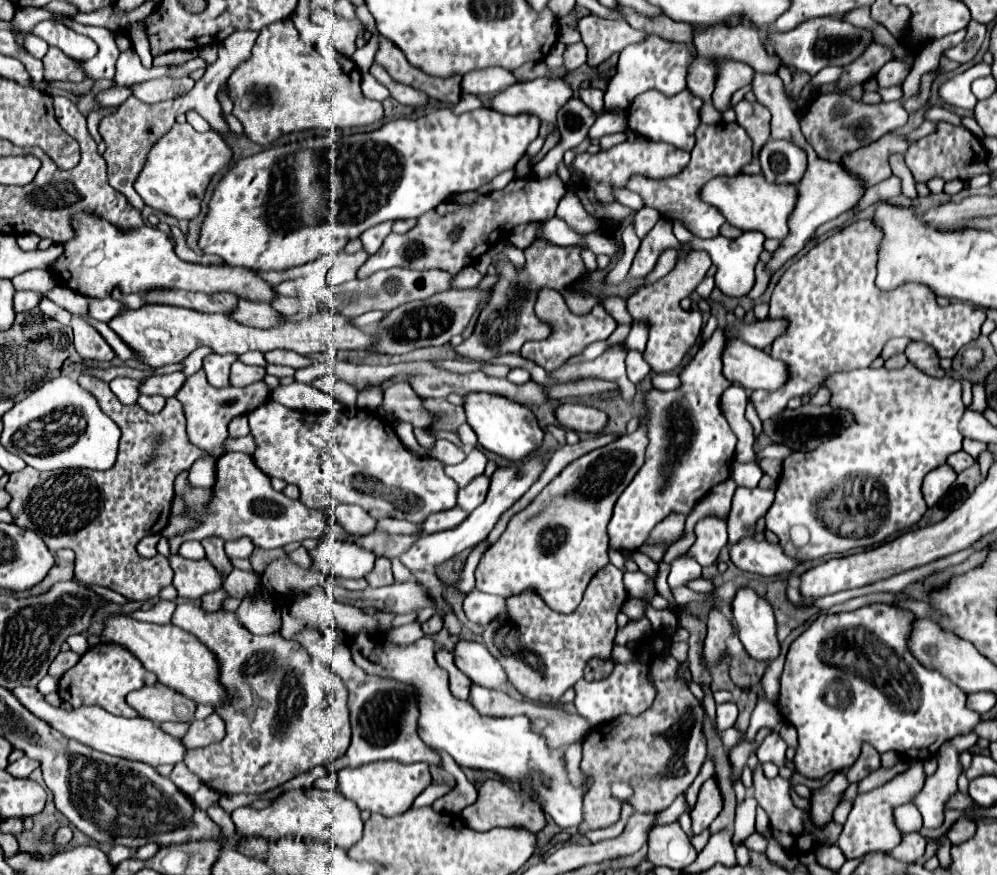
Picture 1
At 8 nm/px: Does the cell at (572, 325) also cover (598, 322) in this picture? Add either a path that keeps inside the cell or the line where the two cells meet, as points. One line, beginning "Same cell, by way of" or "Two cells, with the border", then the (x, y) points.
Same cell, by way of (584, 320)

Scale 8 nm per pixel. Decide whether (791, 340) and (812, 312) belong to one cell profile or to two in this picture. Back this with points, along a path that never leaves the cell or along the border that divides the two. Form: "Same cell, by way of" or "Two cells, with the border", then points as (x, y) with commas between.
Same cell, by way of (812, 328)

